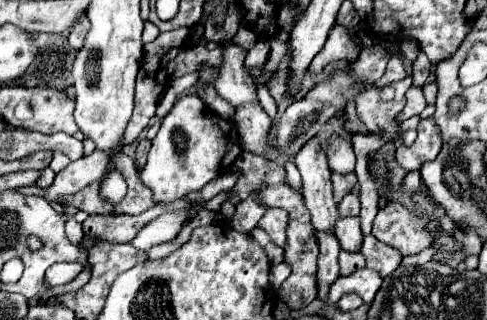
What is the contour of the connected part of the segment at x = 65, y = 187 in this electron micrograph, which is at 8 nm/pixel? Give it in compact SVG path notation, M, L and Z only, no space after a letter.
M94 150L90 156L70 162L64 170L60 170L50 188L28 186L20 188L19 191L24 195L40 195L46 200L58 200L64 194L74 194L84 186L100 180L106 172L106 162L106 154L102 154L102 150Z

